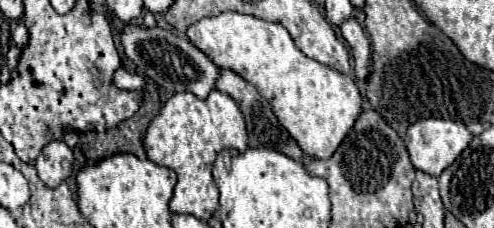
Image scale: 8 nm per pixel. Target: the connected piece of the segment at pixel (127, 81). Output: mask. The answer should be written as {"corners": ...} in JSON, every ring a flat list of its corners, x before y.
{"corners":[[119,68,115,72,113,82,121,90,141,90,141,86,143,86,143,78,139,74,129,74,125,68]]}

